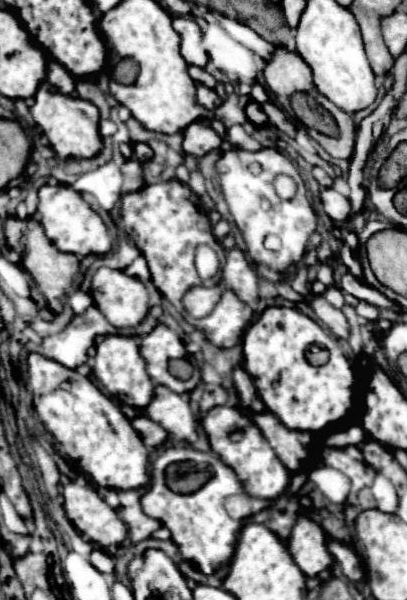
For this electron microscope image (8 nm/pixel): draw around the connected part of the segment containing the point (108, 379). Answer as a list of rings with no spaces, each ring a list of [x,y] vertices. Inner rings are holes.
[[[118,334],[104,336],[96,344],[92,374],[106,388],[106,392],[110,396],[114,396],[134,408],[148,406],[148,402],[154,394],[154,384],[150,380],[150,376],[146,374],[146,362],[142,362],[142,356],[138,352],[138,344],[130,336],[118,336]]]

